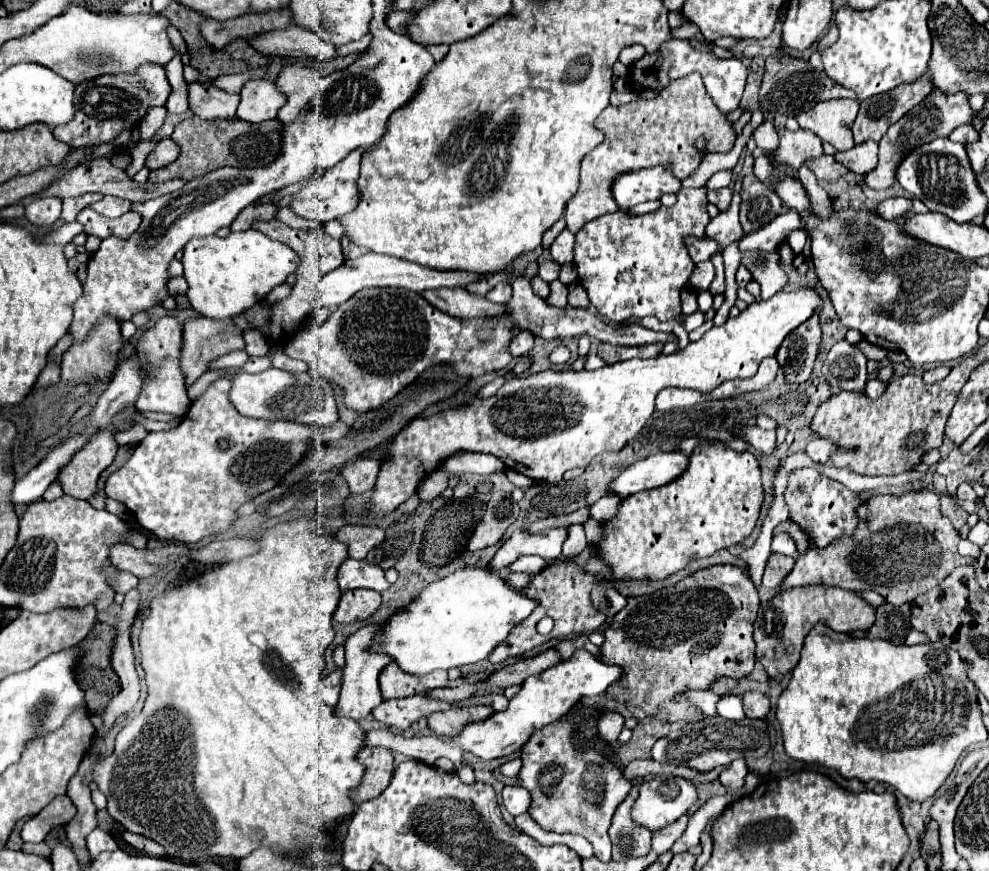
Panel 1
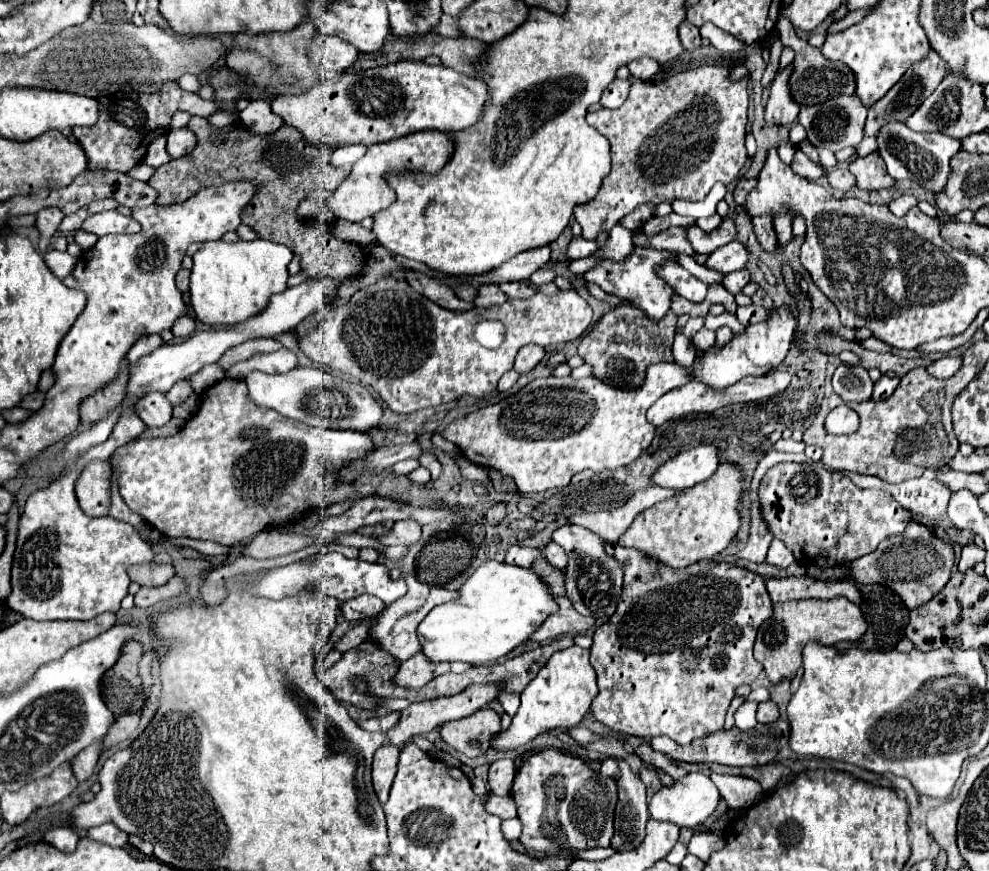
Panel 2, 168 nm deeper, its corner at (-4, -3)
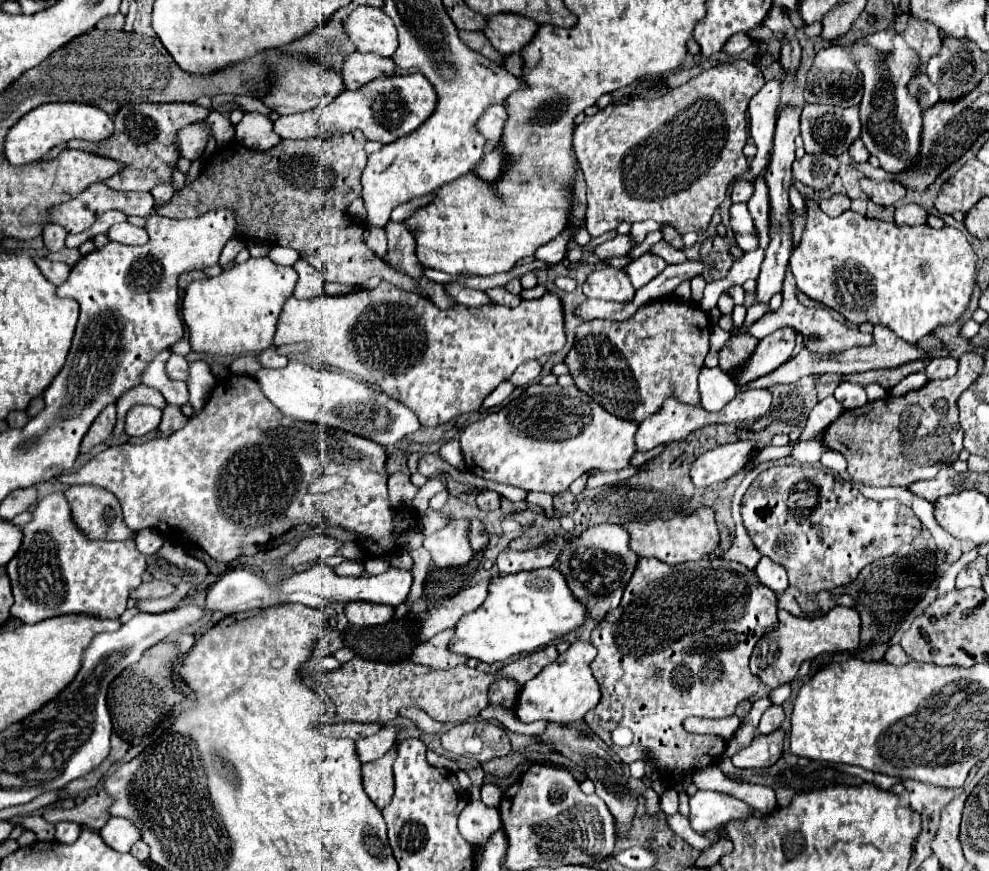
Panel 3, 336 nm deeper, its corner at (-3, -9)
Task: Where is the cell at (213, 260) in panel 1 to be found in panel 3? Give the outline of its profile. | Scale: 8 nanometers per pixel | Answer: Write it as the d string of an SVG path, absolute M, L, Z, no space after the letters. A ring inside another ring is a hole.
M250 257L246 263L234 265L230 271L222 271L218 277L208 277L190 283L182 299L182 319L190 331L192 351L224 357L224 355L244 355L248 351L268 349L276 333L276 323L282 313L282 305L292 295L296 281L298 281L298 273L292 267L276 265L268 257L260 257L260 259Z

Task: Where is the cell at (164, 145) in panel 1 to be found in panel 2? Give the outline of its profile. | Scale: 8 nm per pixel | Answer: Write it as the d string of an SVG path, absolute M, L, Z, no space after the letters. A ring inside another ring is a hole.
M187 127L169 131L169 135L167 135L167 153L171 155L171 159L179 159L183 155L189 155L195 145L197 145L195 133L189 131Z

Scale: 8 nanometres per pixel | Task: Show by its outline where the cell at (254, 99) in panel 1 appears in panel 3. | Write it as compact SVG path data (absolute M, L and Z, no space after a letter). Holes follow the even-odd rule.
M246 113L236 125L236 141L254 151L266 151L280 143L280 137L272 129L272 121L260 113Z

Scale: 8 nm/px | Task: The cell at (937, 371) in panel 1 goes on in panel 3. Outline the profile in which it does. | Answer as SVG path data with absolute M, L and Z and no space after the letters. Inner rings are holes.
M938 357L938 359L932 359L926 367L926 375L928 379L948 379L948 377L954 377L958 371L958 359L954 357Z

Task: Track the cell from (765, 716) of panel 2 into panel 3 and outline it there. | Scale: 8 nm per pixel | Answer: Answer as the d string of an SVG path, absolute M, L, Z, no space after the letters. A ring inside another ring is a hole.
M772 705L770 709L764 711L764 715L760 719L760 725L758 725L758 731L760 733L772 733L780 727L782 721L784 721L784 709L780 705Z

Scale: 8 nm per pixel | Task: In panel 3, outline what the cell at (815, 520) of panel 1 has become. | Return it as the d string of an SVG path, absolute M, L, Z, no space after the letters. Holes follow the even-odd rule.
M770 467L762 471L746 491L740 505L744 527L754 547L774 563L786 569L790 587L802 595L816 595L818 591L832 591L834 587L856 581L858 573L880 557L894 555L902 545L920 535L920 519L898 501L870 501L858 487L842 477L834 477L828 469L816 467Z

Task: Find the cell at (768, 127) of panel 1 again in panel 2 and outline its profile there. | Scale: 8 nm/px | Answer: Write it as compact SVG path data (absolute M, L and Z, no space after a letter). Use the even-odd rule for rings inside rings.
M791 65L781 71L771 87L771 99L765 107L765 123L767 125L787 125L797 119L799 105L793 103L787 87L787 79L791 75Z

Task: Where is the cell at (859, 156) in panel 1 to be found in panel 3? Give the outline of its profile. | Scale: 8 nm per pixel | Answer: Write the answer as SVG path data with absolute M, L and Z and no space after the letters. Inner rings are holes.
M862 179L862 189L866 191L866 195L882 207L892 207L894 203L898 203L900 199L904 199L906 195L906 187L900 183L874 183L872 179Z

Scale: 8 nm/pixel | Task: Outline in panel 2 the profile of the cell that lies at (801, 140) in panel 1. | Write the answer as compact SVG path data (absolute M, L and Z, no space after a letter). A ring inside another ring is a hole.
M801 149L795 153L793 163L791 163L791 169L793 169L793 173L797 173L799 177L805 177L805 179L809 179L809 181L815 181L815 179L819 179L819 177L823 175L821 167L815 165Z

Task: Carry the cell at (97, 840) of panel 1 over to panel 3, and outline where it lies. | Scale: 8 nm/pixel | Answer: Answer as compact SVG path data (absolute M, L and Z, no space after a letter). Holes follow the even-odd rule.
M112 817L102 829L102 839L118 853L128 853L136 841L140 841L140 831L126 817Z

